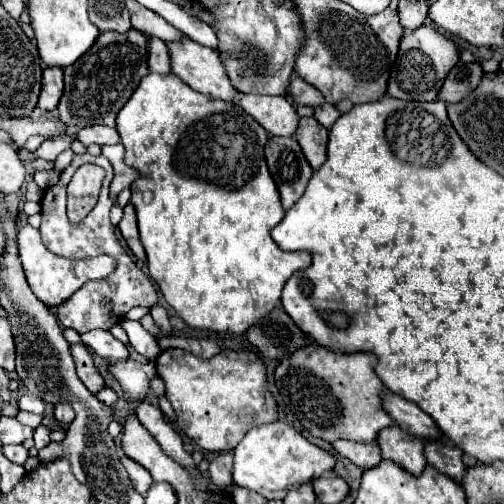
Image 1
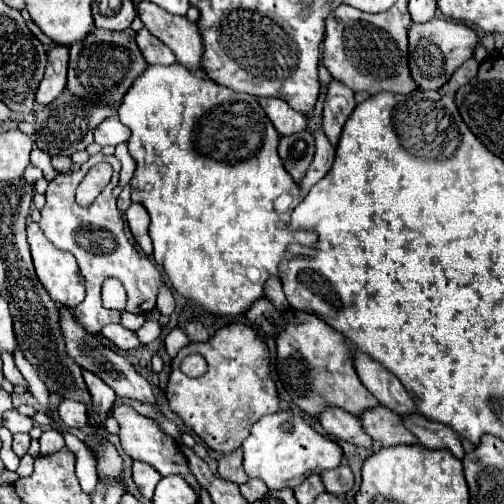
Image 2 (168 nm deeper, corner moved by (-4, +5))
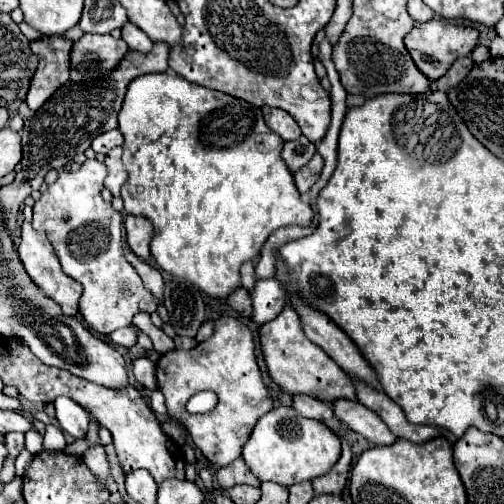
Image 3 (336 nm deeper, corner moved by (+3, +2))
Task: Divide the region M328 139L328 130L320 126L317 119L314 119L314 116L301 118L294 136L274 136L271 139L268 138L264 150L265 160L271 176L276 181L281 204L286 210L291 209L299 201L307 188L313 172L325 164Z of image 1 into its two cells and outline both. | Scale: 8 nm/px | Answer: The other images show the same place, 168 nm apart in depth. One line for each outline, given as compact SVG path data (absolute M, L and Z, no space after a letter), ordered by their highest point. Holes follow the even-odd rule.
M314 116L300 119L294 139L301 146L313 172L325 164L329 133L325 127L320 126Z
M294 136L268 138L264 155L276 181L281 204L286 210L291 209L303 196L313 175L307 158Z

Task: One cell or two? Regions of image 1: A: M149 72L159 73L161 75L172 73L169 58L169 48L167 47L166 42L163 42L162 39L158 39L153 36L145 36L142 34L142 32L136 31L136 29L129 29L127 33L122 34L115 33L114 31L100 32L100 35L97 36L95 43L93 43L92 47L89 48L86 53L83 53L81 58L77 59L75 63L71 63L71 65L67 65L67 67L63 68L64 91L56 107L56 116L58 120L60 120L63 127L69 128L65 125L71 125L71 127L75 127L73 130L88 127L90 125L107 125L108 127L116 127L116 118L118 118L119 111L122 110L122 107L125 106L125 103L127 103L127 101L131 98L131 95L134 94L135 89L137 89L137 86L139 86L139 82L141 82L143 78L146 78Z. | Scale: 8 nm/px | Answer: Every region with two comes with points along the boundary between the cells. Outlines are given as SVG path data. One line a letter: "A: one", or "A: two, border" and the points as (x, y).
A: two, border (149, 37), (146, 43), (146, 63), (150, 71)

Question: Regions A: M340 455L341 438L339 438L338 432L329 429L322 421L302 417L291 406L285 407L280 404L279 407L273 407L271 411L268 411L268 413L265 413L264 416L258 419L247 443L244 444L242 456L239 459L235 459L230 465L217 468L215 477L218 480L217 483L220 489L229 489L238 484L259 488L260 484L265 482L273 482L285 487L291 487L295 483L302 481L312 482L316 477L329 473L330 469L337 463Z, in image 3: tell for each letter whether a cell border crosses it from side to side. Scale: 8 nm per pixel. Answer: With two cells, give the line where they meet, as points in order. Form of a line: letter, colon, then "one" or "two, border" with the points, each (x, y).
A: two, border (241, 457), (249, 469), (261, 482)

